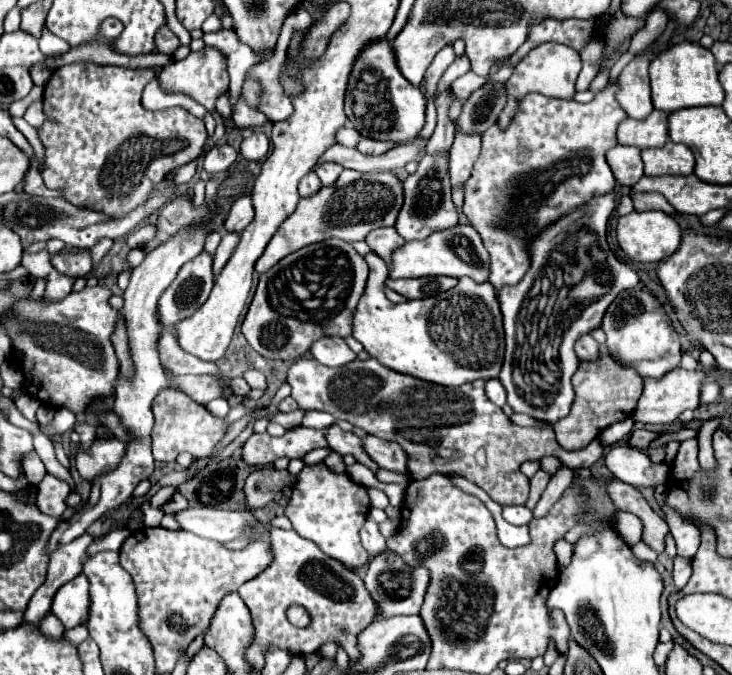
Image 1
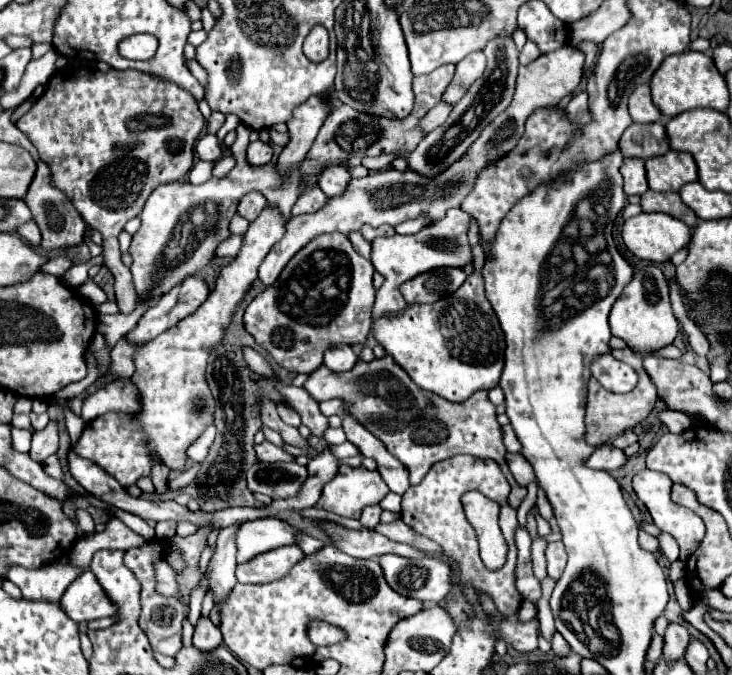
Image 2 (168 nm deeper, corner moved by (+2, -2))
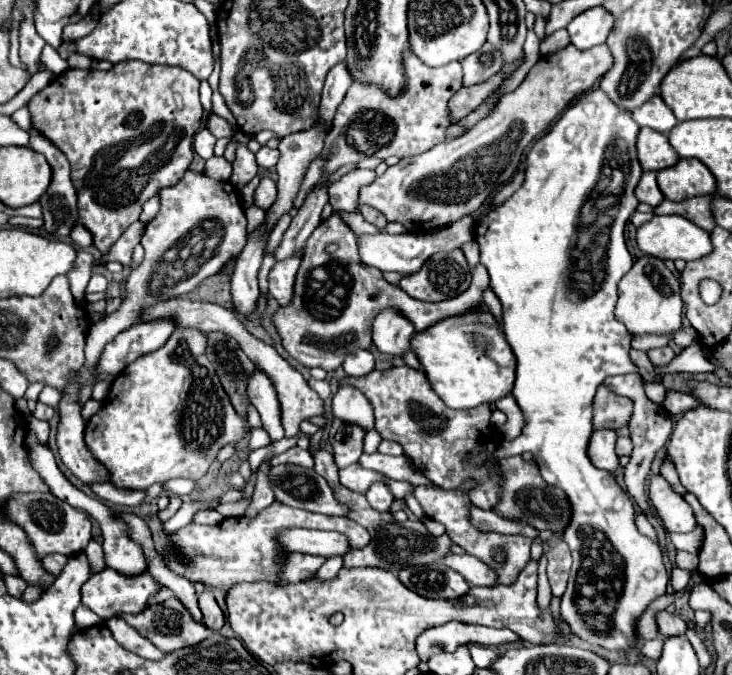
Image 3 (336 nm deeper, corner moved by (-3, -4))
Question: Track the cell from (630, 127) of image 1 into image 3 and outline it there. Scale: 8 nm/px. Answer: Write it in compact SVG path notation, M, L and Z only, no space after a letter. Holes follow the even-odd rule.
M642 128L638 134L638 160L644 170L664 170L674 166L680 156L668 142L668 136L652 128Z

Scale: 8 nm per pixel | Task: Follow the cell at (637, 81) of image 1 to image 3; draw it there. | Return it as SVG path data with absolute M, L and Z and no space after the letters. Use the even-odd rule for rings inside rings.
M656 94L640 108L632 110L632 118L638 122L638 126L648 126L656 132L668 134L676 126L676 116L670 112L670 108L664 104L664 100Z

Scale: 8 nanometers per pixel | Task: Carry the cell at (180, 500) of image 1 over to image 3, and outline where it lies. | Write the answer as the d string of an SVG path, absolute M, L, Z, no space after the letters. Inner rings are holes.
M251 499L240 502L226 503L225 505L220 504L215 508L215 510L220 512L220 514L222 514L224 517L242 516L250 501Z

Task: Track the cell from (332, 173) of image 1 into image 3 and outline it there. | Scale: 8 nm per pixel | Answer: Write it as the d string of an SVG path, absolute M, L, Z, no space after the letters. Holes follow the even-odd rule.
M352 170L344 174L338 182L328 188L330 204L338 212L356 212L358 208L358 192L362 186L370 184L377 177L373 170Z

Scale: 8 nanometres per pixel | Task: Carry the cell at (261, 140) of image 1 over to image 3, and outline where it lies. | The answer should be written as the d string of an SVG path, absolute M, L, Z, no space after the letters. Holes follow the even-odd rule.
M262 146L262 148L256 152L256 162L258 162L258 166L262 166L262 168L274 168L276 162L278 162L278 158L280 158L280 152L278 152L278 150L272 150L272 148L268 148L268 146Z

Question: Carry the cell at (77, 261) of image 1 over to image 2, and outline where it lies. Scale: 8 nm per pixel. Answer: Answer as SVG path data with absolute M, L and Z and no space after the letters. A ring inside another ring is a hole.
M39 162L39 166L37 166L37 172L35 172L35 178L33 178L33 182L27 190L25 202L31 208L33 218L39 226L41 234L43 234L43 242L41 242L43 252L51 252L51 250L57 250L57 248L79 246L83 242L85 222L79 216L79 212L73 208L73 204L67 200L67 196L61 190L57 190L49 184L49 168L43 162Z

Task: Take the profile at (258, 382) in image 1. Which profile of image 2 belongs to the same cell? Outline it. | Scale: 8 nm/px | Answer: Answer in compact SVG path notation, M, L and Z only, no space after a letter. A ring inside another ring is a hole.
M277 400L277 412L279 412L279 416L281 416L287 424L291 424L291 426L295 426L295 428L301 424L301 416L299 416L293 408L285 406L281 400Z

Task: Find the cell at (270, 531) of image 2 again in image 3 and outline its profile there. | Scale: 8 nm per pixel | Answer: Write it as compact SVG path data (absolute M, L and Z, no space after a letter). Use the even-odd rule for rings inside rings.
M292 528L284 530L282 546L290 552L304 552L304 554L316 554L316 556L344 556L350 550L350 540L342 536L340 532L322 532L322 530L302 530Z

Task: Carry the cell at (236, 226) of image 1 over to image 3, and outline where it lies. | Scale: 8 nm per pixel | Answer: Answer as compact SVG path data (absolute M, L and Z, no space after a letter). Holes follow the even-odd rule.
M262 178L258 188L256 188L256 194L254 194L256 206L268 210L274 200L276 200L276 182L270 178Z

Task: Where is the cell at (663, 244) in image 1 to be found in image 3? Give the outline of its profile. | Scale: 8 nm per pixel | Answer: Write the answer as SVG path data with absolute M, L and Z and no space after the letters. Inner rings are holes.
M670 214L670 216L654 216L650 222L646 222L642 228L638 228L636 234L638 240L638 248L644 254L662 258L662 260L698 260L704 258L712 252L712 242L710 242L710 234L706 234L702 228L698 228L696 224L692 224L690 220L686 220L684 216L678 214Z

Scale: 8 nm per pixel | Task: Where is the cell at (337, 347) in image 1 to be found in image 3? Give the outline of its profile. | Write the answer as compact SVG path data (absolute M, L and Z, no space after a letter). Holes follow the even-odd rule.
M358 350L358 352L354 352L354 354L350 354L346 358L344 372L348 376L354 376L356 378L356 376L370 374L374 370L374 366L376 366L376 360L374 360L372 352L370 350Z

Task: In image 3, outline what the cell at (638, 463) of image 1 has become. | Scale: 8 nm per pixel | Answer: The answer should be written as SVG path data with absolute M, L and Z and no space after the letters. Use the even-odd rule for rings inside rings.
M594 430L590 436L590 462L596 468L602 468L606 472L614 472L618 468L618 456L614 452L616 444L616 432L614 430Z

